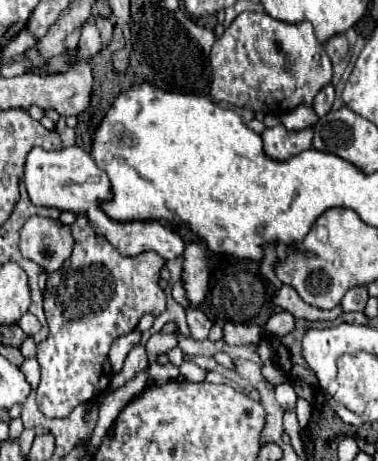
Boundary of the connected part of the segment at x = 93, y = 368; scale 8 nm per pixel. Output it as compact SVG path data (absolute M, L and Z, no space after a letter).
M78 216L72 226L74 250L64 266L48 276L44 292L44 312L50 326L50 336L38 344L38 362L42 368L42 380L36 388L36 400L40 410L48 418L64 418L78 404L94 400L102 390L110 386L112 366L108 362L108 350L116 338L132 332L144 314L158 316L166 308L164 290L158 286L160 270L166 264L156 252L144 252L136 258L122 256L106 238L96 236L90 222Z

